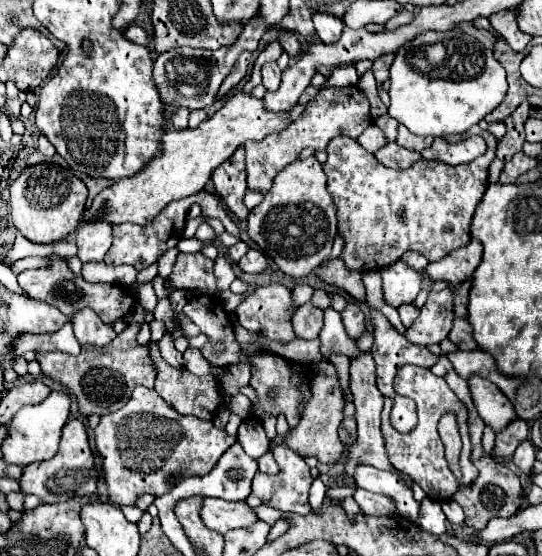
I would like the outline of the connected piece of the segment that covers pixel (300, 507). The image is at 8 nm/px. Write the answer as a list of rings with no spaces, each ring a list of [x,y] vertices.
[[[277,445],[273,449],[273,457],[279,465],[279,473],[277,475],[263,475],[263,473],[257,473],[253,477],[253,493],[269,507],[275,507],[279,511],[293,511],[293,513],[299,513],[299,515],[307,515],[311,511],[309,507],[309,501],[307,501],[307,495],[309,495],[309,487],[313,483],[313,477],[309,473],[309,467],[305,465],[303,457],[295,455],[289,447],[285,445]]]

